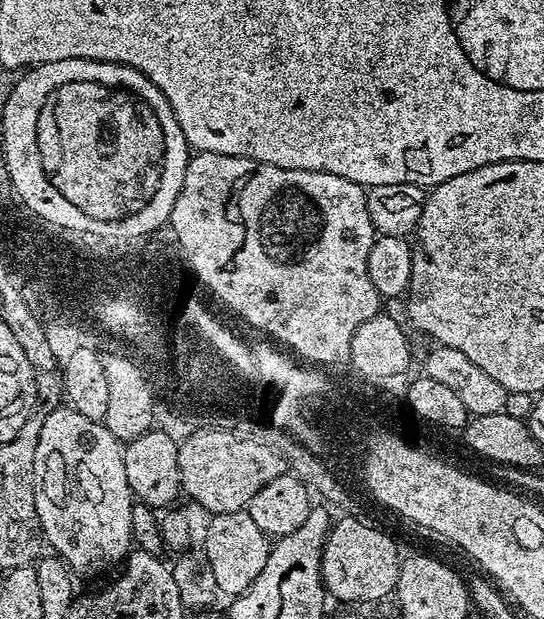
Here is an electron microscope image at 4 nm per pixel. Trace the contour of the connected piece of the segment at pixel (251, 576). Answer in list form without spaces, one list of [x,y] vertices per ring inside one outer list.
[[[246,510],[238,512],[217,512],[211,517],[208,529],[204,532],[202,547],[208,557],[211,569],[214,570],[215,581],[221,593],[228,598],[235,598],[244,593],[262,574],[262,566],[266,566],[270,538],[262,530],[258,530],[254,518]]]

